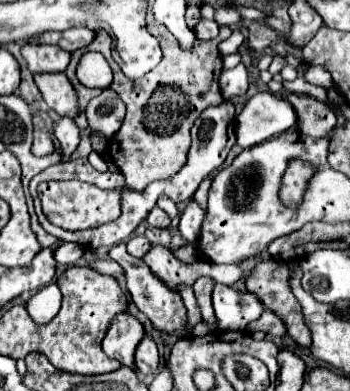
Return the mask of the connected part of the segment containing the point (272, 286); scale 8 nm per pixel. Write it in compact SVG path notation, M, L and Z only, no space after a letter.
M263 261L259 263L253 273L247 277L247 291L259 295L265 309L273 311L287 327L291 339L307 349L311 345L309 329L303 321L301 307L289 289L289 267L277 261Z

